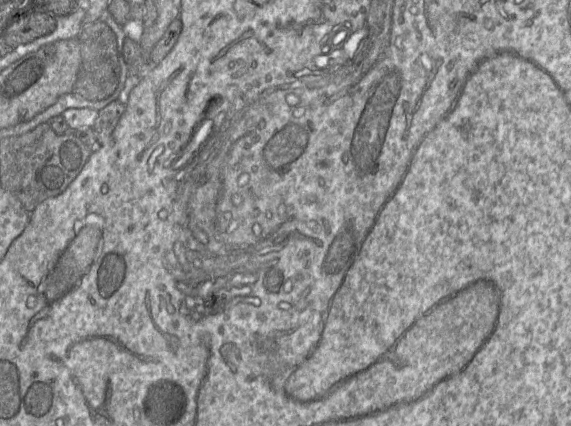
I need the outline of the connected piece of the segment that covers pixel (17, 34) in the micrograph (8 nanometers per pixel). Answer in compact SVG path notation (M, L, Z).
M34 11L29 17L16 22L9 29L3 42L10 49L14 49L52 33L55 28L56 18L53 15Z

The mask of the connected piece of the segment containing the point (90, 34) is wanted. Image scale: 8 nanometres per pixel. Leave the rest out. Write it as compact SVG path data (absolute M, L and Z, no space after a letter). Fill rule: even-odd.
M103 21L83 25L78 41L80 44L81 65L72 92L88 101L117 100L125 82L120 81L117 39L111 28Z

